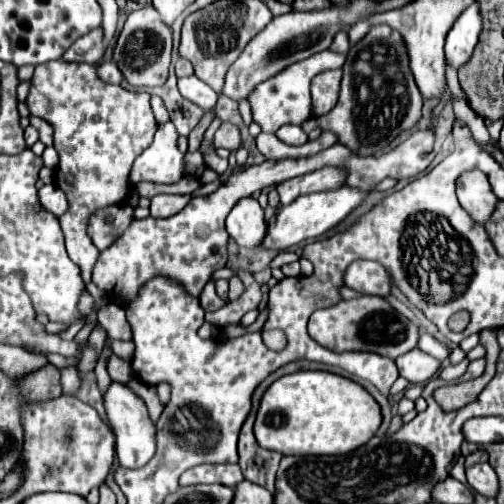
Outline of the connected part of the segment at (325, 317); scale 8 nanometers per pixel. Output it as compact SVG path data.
M361 295L355 299L341 299L339 303L317 309L309 319L309 335L323 347L343 351L371 351L397 359L399 355L417 347L419 329L399 311L395 311L385 299L373 295Z

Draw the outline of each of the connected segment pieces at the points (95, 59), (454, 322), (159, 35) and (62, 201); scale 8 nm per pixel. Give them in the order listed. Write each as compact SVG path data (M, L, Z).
M101 27L93 29L91 33L79 37L63 55L65 61L85 61L85 63L99 63L103 57L103 33Z
M459 311L449 319L449 327L453 331L463 331L469 325L469 313L467 311Z
M151 5L127 17L113 51L113 61L121 69L123 77L135 87L159 87L165 83L171 61L171 29L161 25L161 19Z
M46 184L39 191L39 201L45 209L60 217L67 211L69 205L65 194L55 184Z

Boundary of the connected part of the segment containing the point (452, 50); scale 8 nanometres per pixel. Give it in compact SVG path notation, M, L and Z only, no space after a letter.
M473 3L457 17L447 35L445 57L455 69L459 69L465 61L469 61L481 31L483 31L483 15L479 5Z

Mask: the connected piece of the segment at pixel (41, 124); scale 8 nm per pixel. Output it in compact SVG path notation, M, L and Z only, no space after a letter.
M29 117L29 123L31 123L31 127L35 127L37 131L39 131L39 141L43 143L43 145L53 145L53 129L51 129L51 125L47 123L47 121L43 121L43 119L39 119L39 117Z

